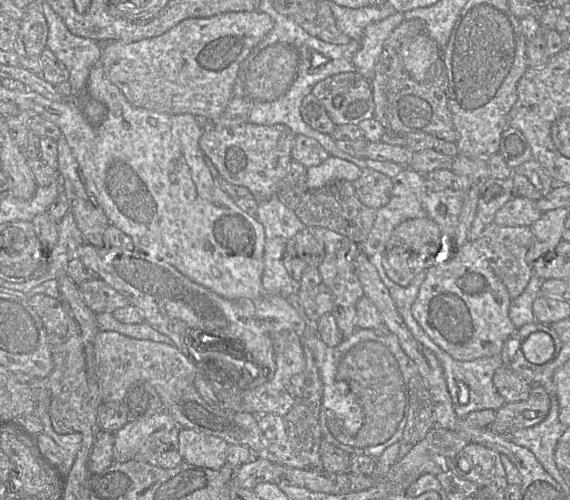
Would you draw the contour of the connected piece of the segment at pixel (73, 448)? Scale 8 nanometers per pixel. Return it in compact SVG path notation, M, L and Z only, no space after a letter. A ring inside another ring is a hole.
M50 414L42 416L43 433L51 437L59 446L62 454L62 463L58 464L61 477L67 482L67 475L72 468L82 443L82 434L79 432L71 434L59 434L52 427Z

